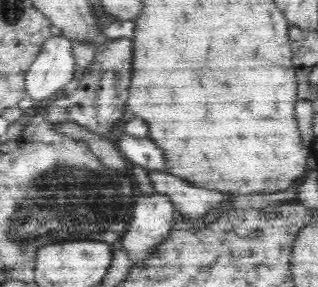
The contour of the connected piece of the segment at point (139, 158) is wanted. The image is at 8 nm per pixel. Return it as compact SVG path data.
M125 134L119 142L118 149L130 161L138 163L147 170L167 172L167 155L155 141L149 137L138 138Z

